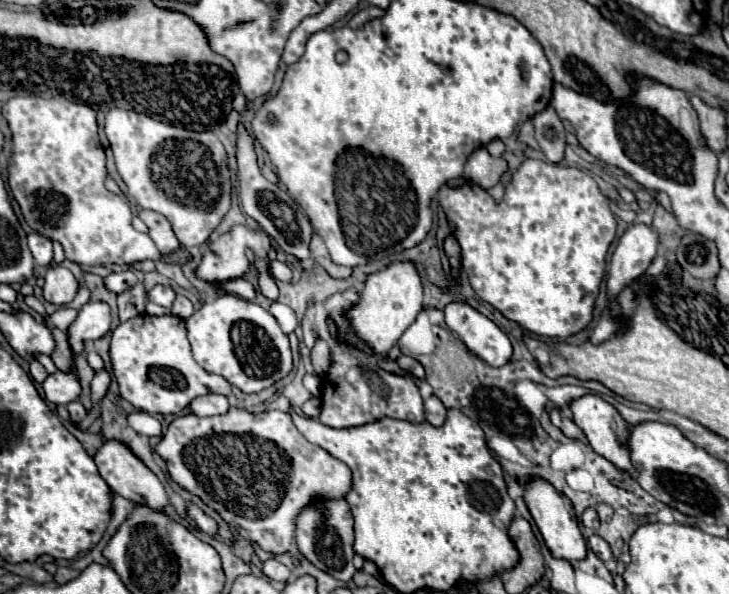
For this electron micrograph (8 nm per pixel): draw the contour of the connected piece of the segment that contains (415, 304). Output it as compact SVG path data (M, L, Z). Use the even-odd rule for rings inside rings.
M397 261L367 277L365 289L361 291L361 301L349 311L349 319L355 327L357 337L365 339L377 355L387 355L387 351L397 343L403 331L415 321L417 313L423 309L423 283L413 261Z

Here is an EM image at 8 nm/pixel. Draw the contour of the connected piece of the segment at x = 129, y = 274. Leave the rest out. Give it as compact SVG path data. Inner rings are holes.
M131 269L121 271L121 273L111 273L105 277L105 285L113 291L113 293L123 293L125 289L133 287L137 283L137 277Z

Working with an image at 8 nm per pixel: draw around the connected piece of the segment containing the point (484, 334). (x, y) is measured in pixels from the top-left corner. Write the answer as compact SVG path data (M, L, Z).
M465 301L445 305L447 327L467 345L471 353L481 357L493 367L503 367L511 359L511 341L507 335L485 315L469 307Z

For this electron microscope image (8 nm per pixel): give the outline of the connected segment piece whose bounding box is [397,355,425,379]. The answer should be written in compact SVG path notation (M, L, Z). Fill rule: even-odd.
M401 355L397 363L401 365L401 369L409 371L411 375L415 375L415 377L419 377L419 379L425 379L425 371L423 371L423 367L421 367L421 363L419 363L417 359L407 357L407 355Z

